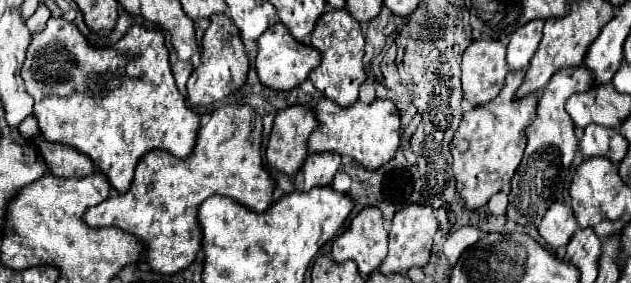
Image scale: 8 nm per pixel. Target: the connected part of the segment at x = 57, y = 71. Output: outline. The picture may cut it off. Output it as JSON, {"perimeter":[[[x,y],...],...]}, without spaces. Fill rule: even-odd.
{"perimeter":[[[50,18],[50,20],[48,20],[48,24],[46,24],[46,30],[42,30],[42,32],[38,32],[38,34],[34,34],[34,36],[32,36],[32,42],[30,42],[30,46],[28,46],[28,52],[26,52],[26,60],[24,60],[24,66],[22,66],[22,80],[24,80],[24,86],[26,86],[26,92],[28,92],[28,94],[30,94],[30,96],[32,96],[32,98],[34,98],[34,114],[36,114],[36,118],[38,118],[38,126],[40,126],[40,132],[42,132],[42,136],[44,136],[44,138],[46,138],[46,140],[50,140],[50,142],[58,142],[58,144],[66,144],[66,146],[72,146],[72,148],[76,148],[76,150],[80,150],[80,152],[82,152],[82,154],[86,154],[86,156],[88,156],[88,158],[90,158],[90,160],[92,160],[92,162],[94,162],[94,166],[96,166],[96,168],[98,168],[98,170],[100,170],[100,172],[104,172],[104,174],[106,174],[106,176],[108,176],[108,180],[110,180],[110,184],[112,184],[112,186],[114,186],[114,188],[116,188],[116,190],[118,190],[118,192],[120,192],[120,194],[124,194],[124,192],[128,192],[128,188],[130,188],[130,184],[132,184],[132,176],[134,176],[134,168],[136,168],[136,164],[138,164],[138,160],[140,160],[140,158],[142,158],[142,156],[144,156],[144,154],[146,154],[146,152],[150,152],[150,150],[154,150],[154,148],[160,148],[160,150],[166,150],[166,152],[170,152],[170,154],[174,154],[174,156],[178,156],[178,158],[186,158],[186,156],[190,156],[190,154],[192,154],[192,150],[194,150],[194,144],[196,144],[196,134],[198,134],[198,128],[200,128],[200,122],[198,122],[198,114],[194,114],[194,110],[190,110],[190,108],[188,108],[188,106],[186,106],[186,100],[184,100],[184,96],[182,96],[182,94],[180,94],[180,92],[178,92],[178,88],[176,88],[176,84],[174,84],[174,76],[172,76],[172,72],[170,72],[170,62],[168,62],[168,48],[166,48],[166,44],[164,44],[164,36],[162,36],[162,32],[160,32],[160,30],[152,30],[152,28],[146,28],[146,26],[140,26],[140,24],[134,24],[134,26],[132,26],[132,28],[130,28],[130,30],[128,30],[128,32],[126,32],[126,34],[124,34],[124,36],[122,36],[122,38],[120,38],[120,40],[118,40],[118,42],[116,42],[116,44],[112,44],[112,46],[104,46],[104,44],[92,44],[92,42],[90,42],[90,40],[88,40],[88,38],[86,38],[86,36],[84,36],[84,34],[82,34],[82,32],[80,32],[80,30],[78,30],[78,28],[76,28],[76,24],[72,24],[72,22],[66,22],[66,20],[64,20],[64,18]],[[116,68],[120,68],[120,69],[119,69],[119,70],[118,70],[118,72],[117,72],[117,74],[116,74],[116,75],[114,75],[114,76],[111,76],[111,77],[109,77],[109,78],[108,78],[108,86],[109,86],[109,87],[110,87],[110,88],[108,88],[108,90],[104,90],[104,92],[100,92],[100,96],[98,96],[98,98],[96,98],[96,96],[92,96],[92,94],[90,94],[90,90],[88,90],[88,88],[86,88],[86,82],[88,82],[88,78],[92,78],[92,76],[104,76],[104,74],[108,74],[108,72],[114,72],[114,70],[116,70]]]}

